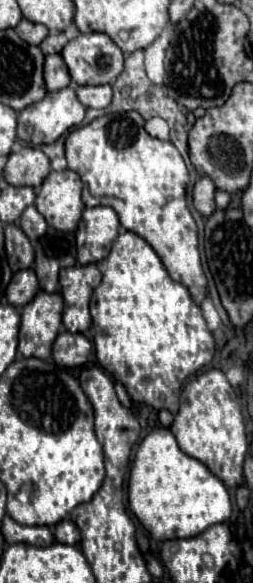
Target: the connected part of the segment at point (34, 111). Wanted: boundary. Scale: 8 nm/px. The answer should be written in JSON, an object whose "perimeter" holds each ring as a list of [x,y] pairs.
{"perimeter":[[[66,87],[38,103],[28,105],[18,115],[18,137],[30,145],[54,143],[62,133],[80,125],[86,107],[76,99],[76,93]]]}

